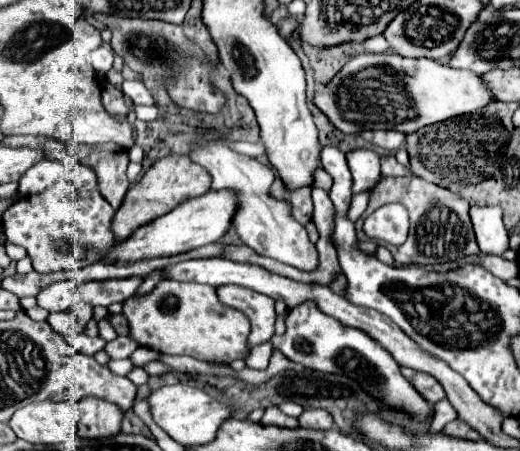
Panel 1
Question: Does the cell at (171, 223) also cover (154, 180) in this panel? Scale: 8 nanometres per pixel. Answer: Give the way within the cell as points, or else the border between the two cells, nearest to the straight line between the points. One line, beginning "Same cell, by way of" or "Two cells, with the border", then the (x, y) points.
Two cells, with the border (114, 244), (126, 241), (139, 227), (152, 223), (155, 219), (176, 209), (186, 200), (200, 197), (207, 193), (207, 191), (210, 191), (210, 189)

